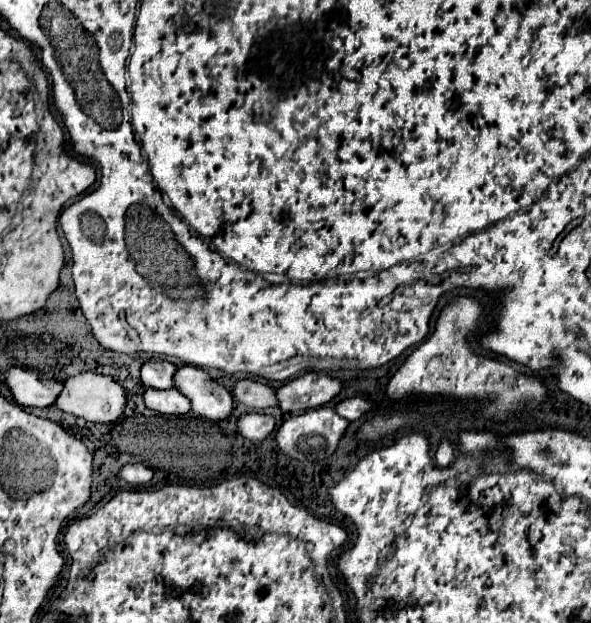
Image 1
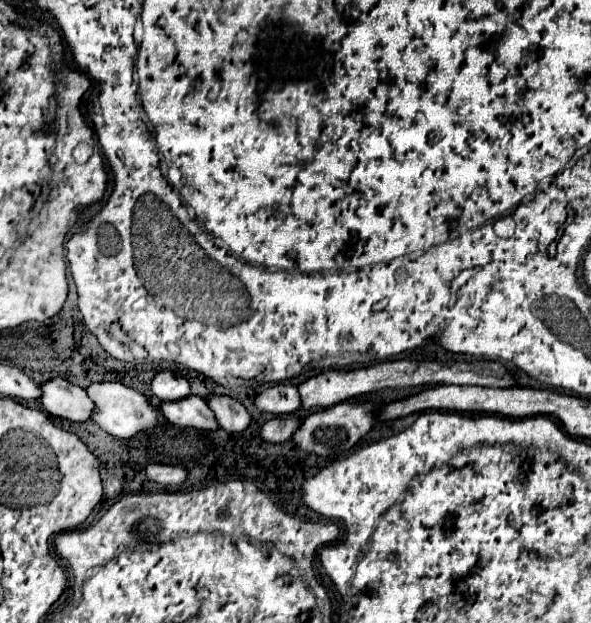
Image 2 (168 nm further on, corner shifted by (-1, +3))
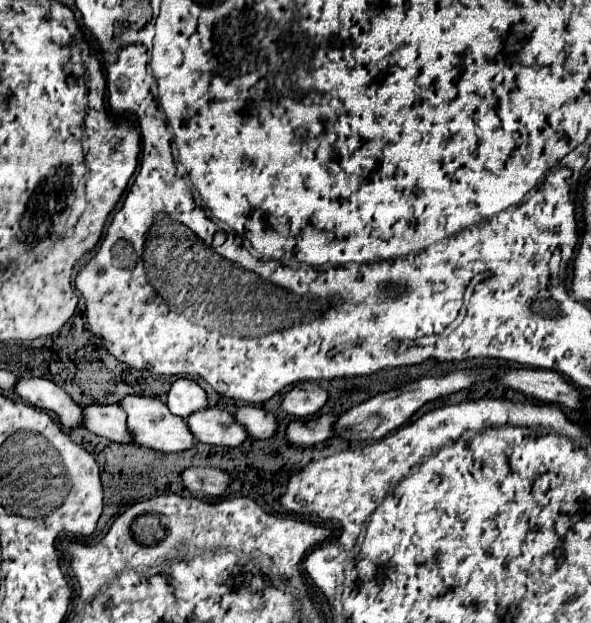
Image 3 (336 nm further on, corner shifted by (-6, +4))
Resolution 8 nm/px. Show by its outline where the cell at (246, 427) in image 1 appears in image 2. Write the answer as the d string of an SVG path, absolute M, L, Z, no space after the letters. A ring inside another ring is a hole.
M273 418L261 426L261 436L273 444L287 442L293 438L293 434L297 432L299 426L301 426L301 422L295 418Z

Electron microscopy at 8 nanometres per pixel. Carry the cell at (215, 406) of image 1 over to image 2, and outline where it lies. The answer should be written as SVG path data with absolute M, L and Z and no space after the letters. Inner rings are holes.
M211 396L209 400L211 410L217 416L217 422L227 432L243 432L251 424L251 414L247 408L229 396Z

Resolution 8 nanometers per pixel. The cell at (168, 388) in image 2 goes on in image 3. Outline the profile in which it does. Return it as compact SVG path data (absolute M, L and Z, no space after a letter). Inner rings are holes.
M176 379L172 385L170 385L170 391L168 391L168 399L166 399L170 411L178 417L188 417L190 413L194 411L200 411L208 405L206 401L206 393L204 389L190 381L190 379Z

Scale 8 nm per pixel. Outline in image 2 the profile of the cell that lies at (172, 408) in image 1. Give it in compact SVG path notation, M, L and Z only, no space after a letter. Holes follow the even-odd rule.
M189 396L189 398L183 398L181 402L161 404L161 410L163 410L165 418L175 426L195 428L195 430L203 430L203 432L219 430L213 410L199 396Z

